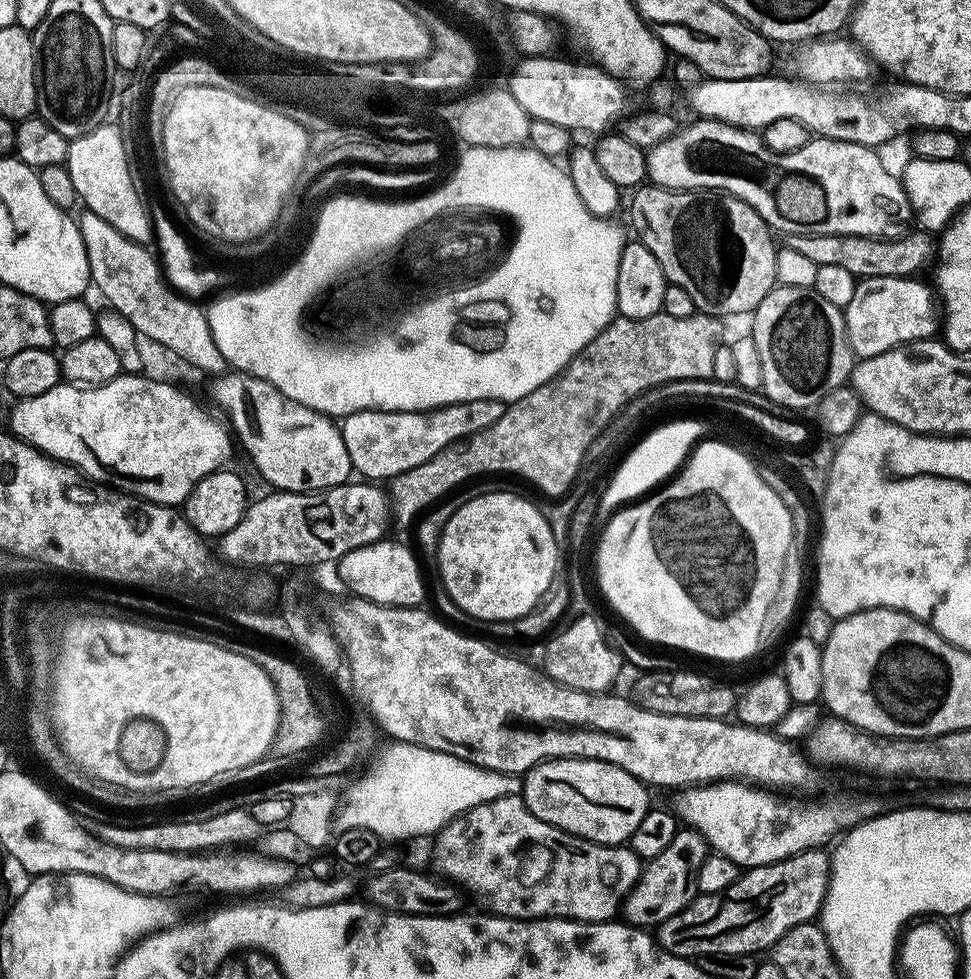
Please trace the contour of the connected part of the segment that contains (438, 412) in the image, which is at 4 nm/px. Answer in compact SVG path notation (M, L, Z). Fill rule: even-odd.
M467 400L427 412L382 412L367 408L365 412L352 412L343 417L339 429L353 469L369 481L380 482L376 480L387 481L414 466L422 466L422 462L434 458L434 454L449 444L494 426L502 418L505 407L502 400Z

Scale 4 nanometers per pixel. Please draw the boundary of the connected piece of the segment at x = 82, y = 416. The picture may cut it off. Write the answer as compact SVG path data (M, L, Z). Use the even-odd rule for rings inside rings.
M121 374L99 386L61 382L46 390L46 394L20 400L12 412L10 432L55 460L80 469L85 477L93 481L103 481L100 479L104 472L109 472L113 480L111 483L117 489L131 492L141 500L180 506L199 480L212 472L221 471L227 465L224 463L232 452L233 437L229 429L225 425L224 429L194 397L187 396L176 387L180 386L150 381L141 374Z

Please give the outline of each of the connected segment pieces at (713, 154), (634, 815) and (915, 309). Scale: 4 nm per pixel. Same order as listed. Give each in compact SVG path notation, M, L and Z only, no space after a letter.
M700 118L695 122L697 124L681 127L670 138L658 142L658 146L647 149L648 176L653 185L677 190L715 190L737 196L747 202L769 228L794 236L850 234L887 237L896 230L891 228L913 219L913 208L904 193L903 183L888 173L887 166L871 148L845 140L812 138L806 146L793 152L776 152L765 144L759 131L735 128L721 120Z
M545 760L529 768L522 780L524 805L539 820L596 844L620 846L631 841L638 822L650 811L648 792L636 776L601 760Z
M866 276L857 283L854 298L850 298L842 310L853 357L877 356L891 348L910 344L913 340L927 340L937 335L938 308L933 293L930 288L928 293L927 286L918 281L907 276Z

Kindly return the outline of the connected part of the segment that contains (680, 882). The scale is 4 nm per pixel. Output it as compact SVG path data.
M682 828L677 831L674 842L662 850L657 858L649 860L641 869L635 887L631 889L622 905L622 918L633 927L651 928L672 917L697 896L698 870L708 855L708 847L696 831Z

